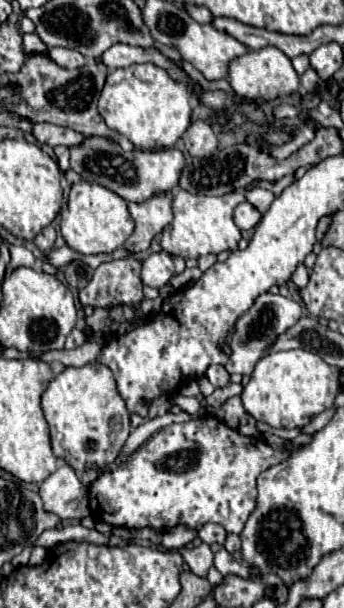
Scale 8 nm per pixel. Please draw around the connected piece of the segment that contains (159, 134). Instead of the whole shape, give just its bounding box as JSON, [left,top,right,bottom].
[98,63,190,149]

